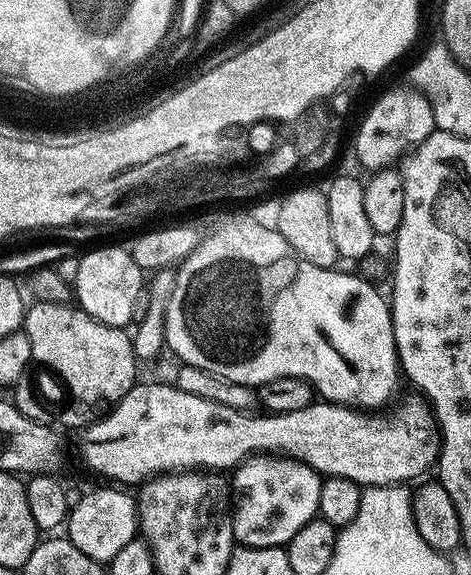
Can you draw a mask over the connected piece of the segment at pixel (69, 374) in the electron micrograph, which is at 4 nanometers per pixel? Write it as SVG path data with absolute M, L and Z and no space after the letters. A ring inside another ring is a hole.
M37 303L24 311L24 330L30 342L33 362L51 367L66 382L78 404L62 415L66 427L85 428L95 422L90 407L113 405L133 389L140 375L139 360L134 358L134 340L123 328L109 327L96 321L77 305Z

